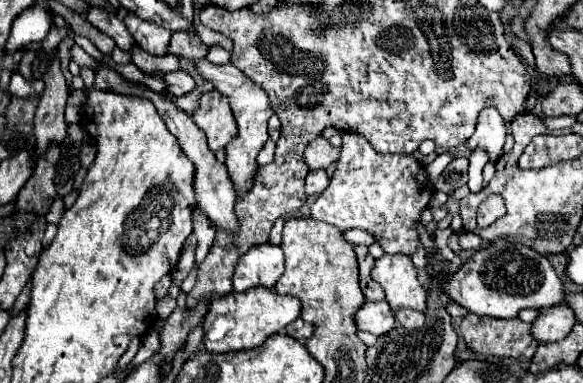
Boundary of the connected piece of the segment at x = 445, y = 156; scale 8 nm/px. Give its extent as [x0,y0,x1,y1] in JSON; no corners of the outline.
[425,153,453,185]

